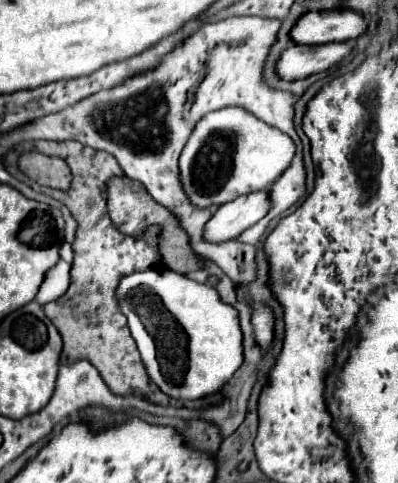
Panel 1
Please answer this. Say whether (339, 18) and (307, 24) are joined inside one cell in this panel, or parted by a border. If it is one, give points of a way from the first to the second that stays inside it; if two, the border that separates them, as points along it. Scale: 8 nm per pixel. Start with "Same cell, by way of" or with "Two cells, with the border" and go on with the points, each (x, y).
Same cell, by way of (323, 25)

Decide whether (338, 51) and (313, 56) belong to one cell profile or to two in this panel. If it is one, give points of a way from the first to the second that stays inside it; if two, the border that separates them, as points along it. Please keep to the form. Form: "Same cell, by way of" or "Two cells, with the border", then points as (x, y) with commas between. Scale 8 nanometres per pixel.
Same cell, by way of (325, 53)

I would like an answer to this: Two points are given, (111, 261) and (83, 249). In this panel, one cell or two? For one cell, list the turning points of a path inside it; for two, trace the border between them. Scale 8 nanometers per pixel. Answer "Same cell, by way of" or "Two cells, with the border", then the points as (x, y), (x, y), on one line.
Same cell, by way of (97, 250)

